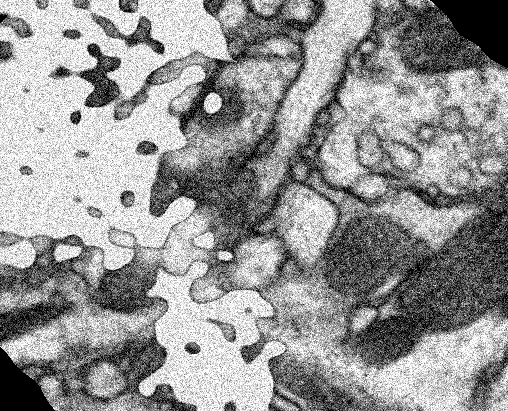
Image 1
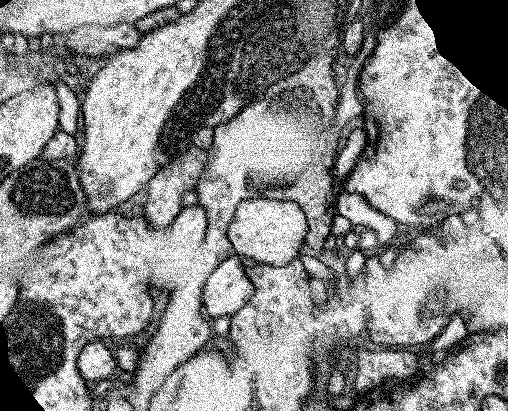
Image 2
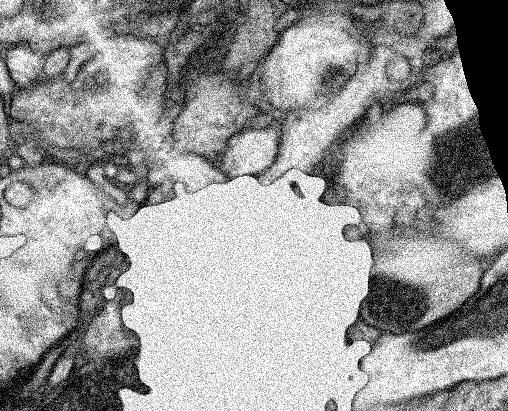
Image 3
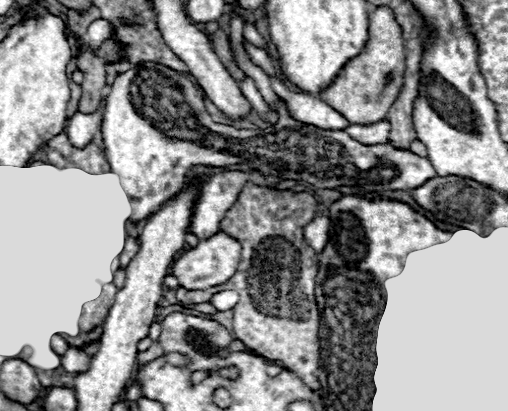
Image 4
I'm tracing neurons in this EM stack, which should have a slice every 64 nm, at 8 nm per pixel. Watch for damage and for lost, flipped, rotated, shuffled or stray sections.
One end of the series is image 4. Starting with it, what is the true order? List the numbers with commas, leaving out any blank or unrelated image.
4, 1, 3, 2

